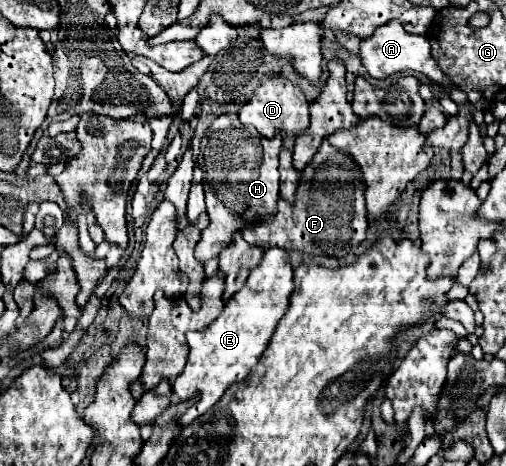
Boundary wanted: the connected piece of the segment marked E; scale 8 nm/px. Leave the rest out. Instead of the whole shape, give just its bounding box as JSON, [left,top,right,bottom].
[173,250,293,428]

